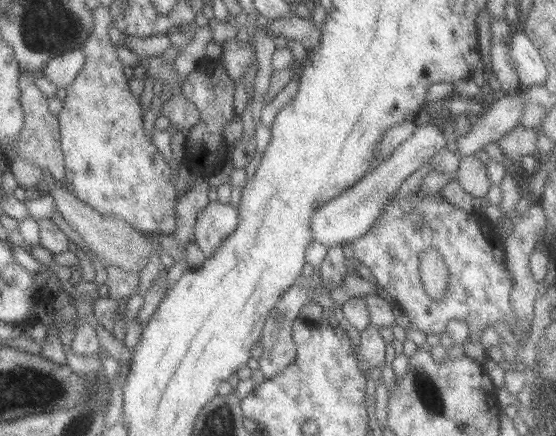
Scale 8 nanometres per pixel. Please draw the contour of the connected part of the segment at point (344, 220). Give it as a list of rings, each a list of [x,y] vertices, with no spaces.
[[[433,122],[416,126],[410,137],[392,153],[387,153],[375,167],[369,167],[362,178],[312,213],[310,217],[312,242],[317,242],[328,249],[365,235],[378,219],[384,203],[398,190],[402,181],[428,162],[431,155],[441,147],[445,147],[445,140],[441,130],[438,130]]]

